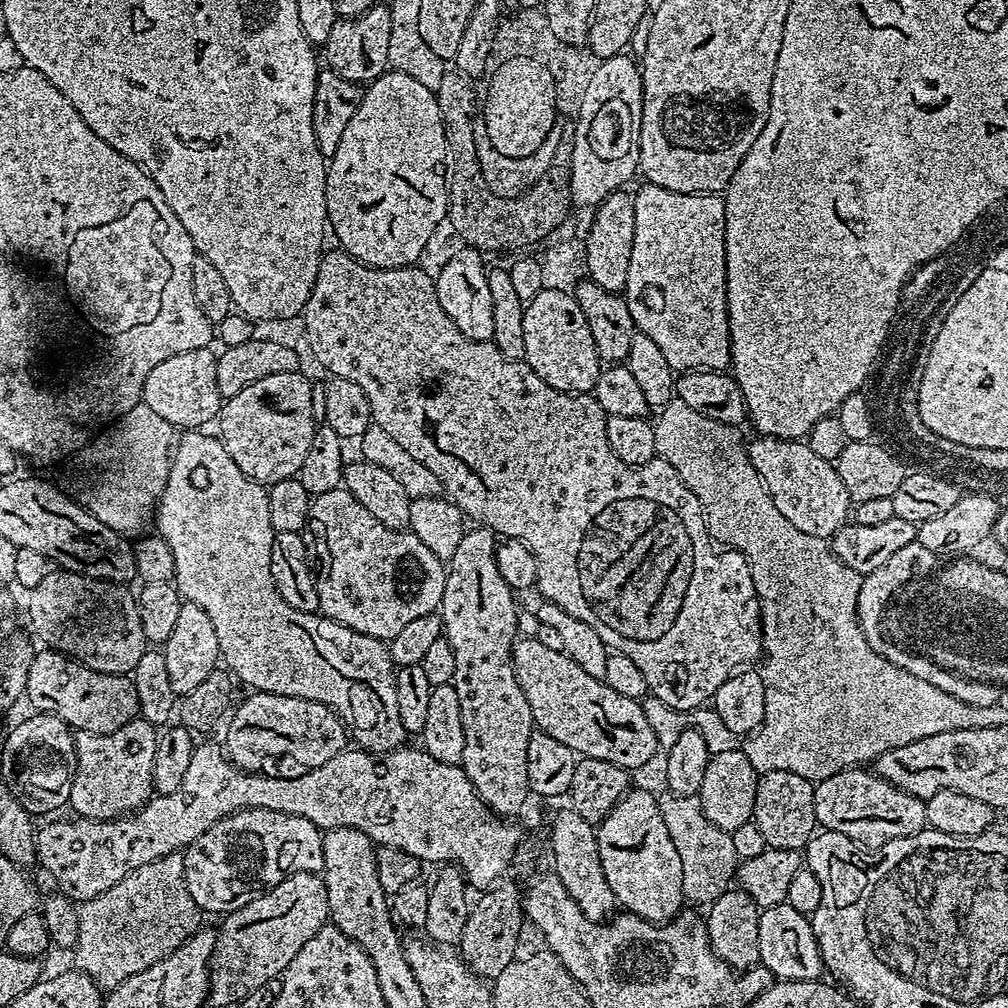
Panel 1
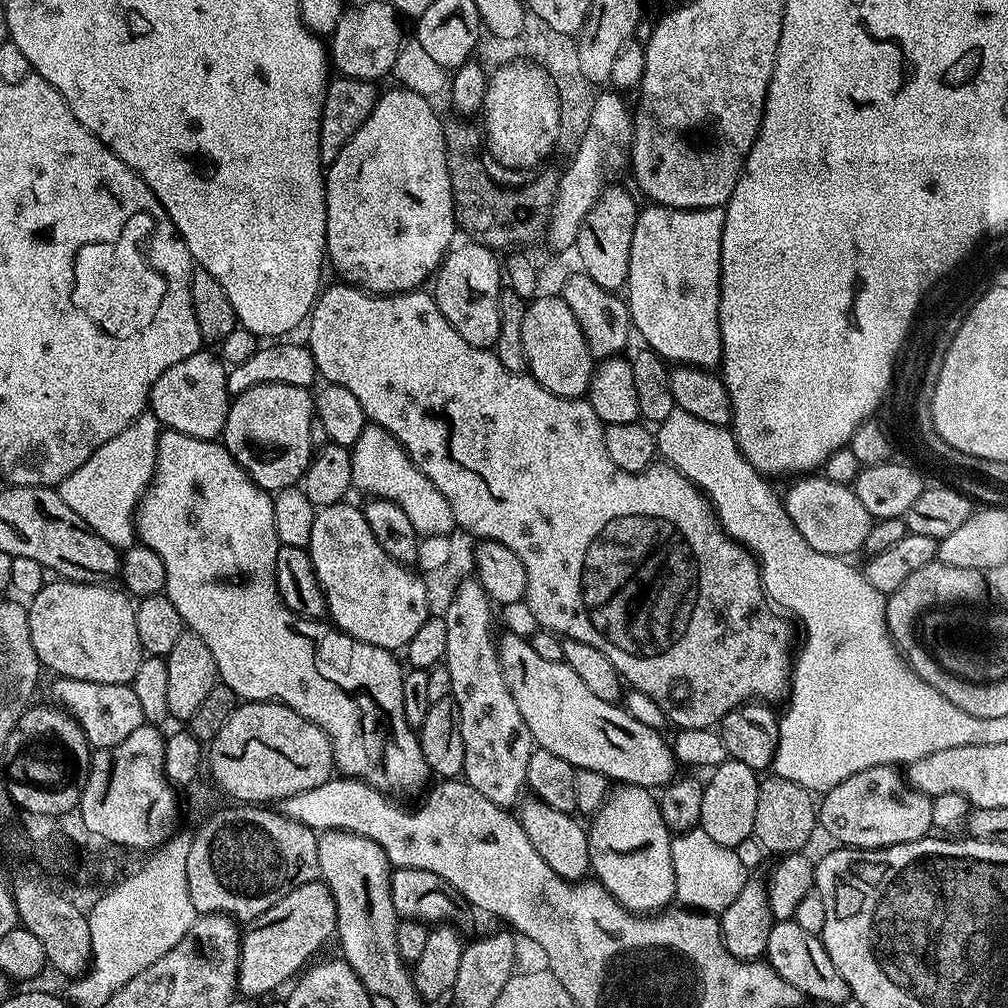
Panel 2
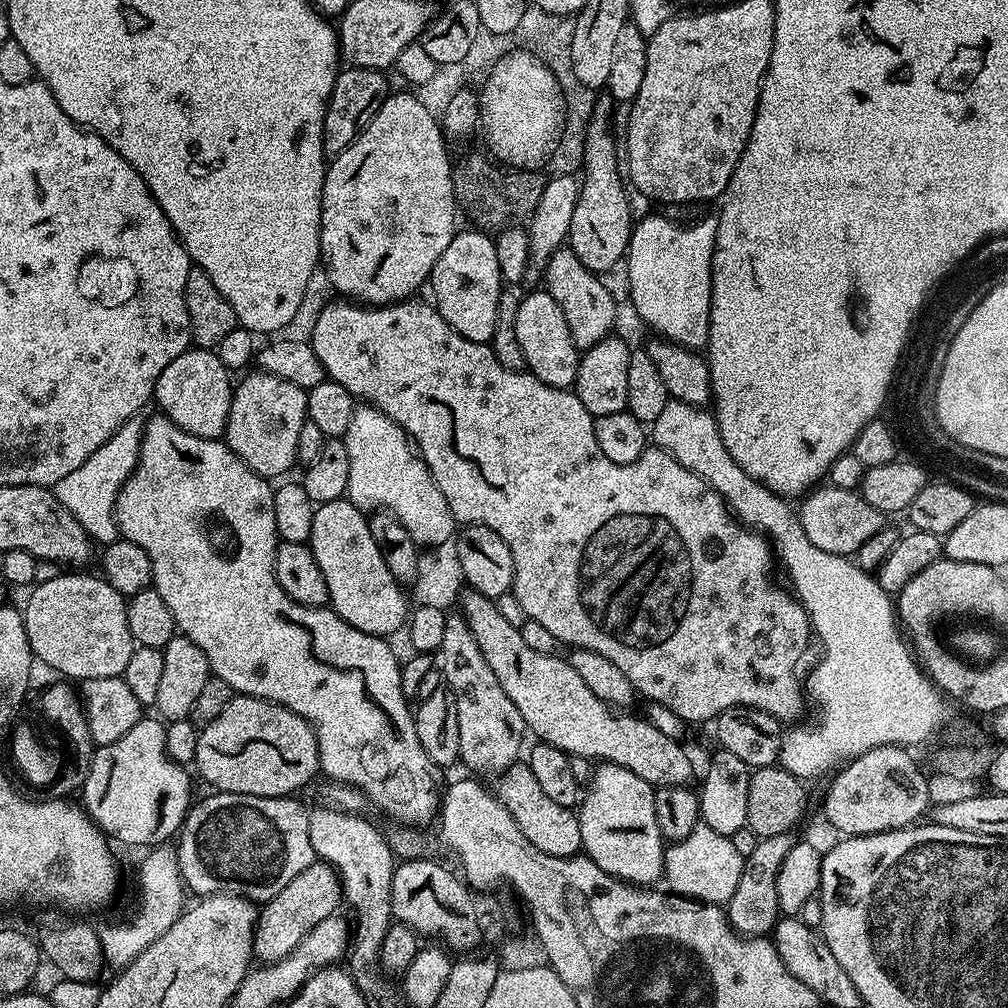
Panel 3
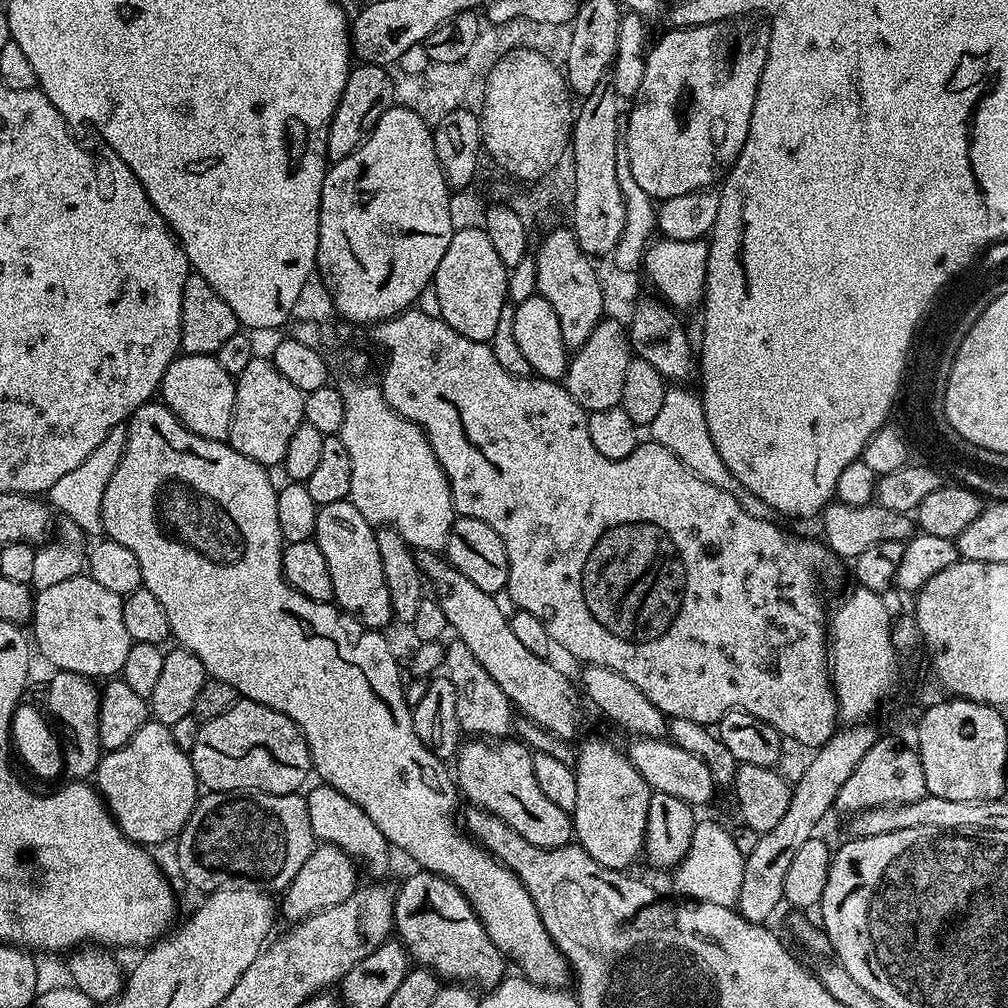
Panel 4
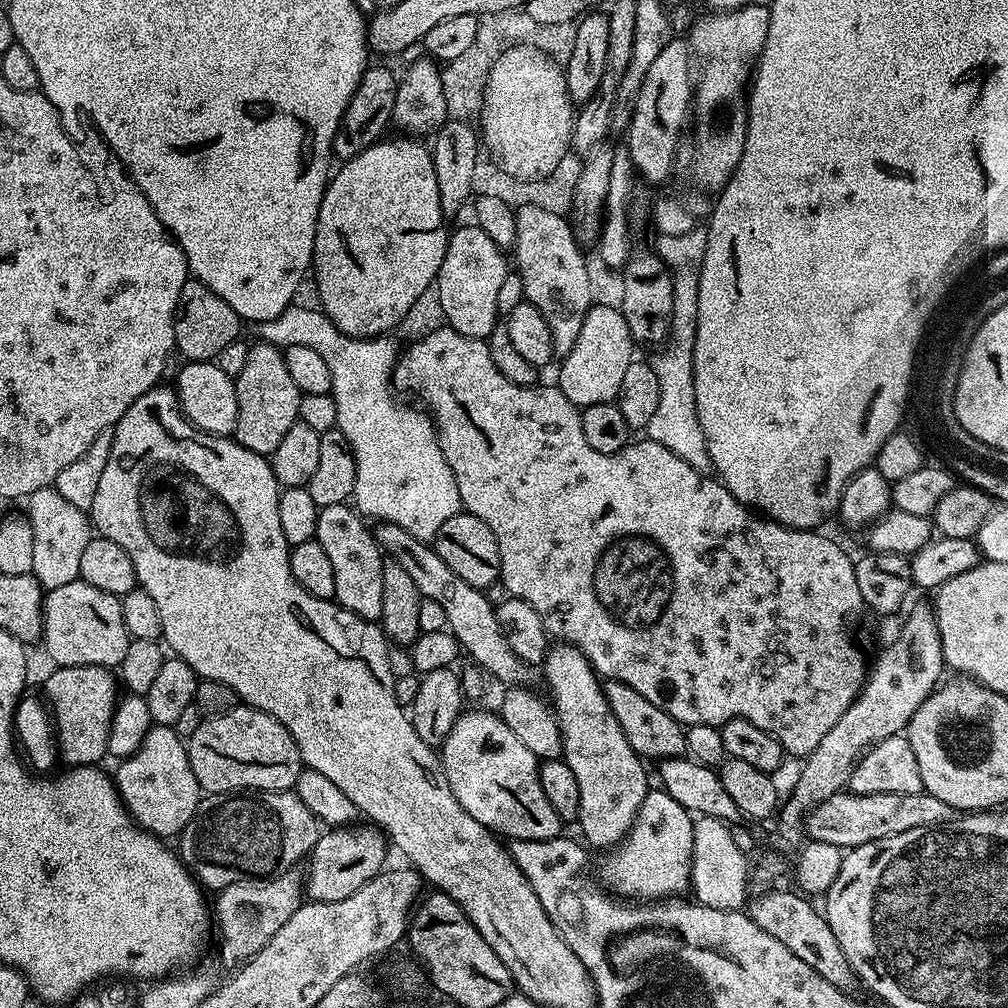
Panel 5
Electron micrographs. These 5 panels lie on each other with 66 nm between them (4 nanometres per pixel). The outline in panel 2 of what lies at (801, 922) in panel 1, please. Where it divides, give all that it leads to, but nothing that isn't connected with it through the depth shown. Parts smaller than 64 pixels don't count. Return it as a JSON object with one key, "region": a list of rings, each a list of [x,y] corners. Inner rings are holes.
{"region":[[[795,919],[776,920],[773,923],[764,956],[766,962],[791,985],[793,991],[836,1006],[851,1001],[849,986],[831,961],[819,935],[807,932]]]}

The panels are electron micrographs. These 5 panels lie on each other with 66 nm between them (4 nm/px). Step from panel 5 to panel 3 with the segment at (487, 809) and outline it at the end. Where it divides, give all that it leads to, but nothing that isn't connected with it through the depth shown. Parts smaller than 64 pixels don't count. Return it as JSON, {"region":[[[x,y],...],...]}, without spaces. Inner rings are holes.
{"region":[[[527,766],[517,767],[508,778],[509,783],[504,788],[502,803],[504,809],[514,818],[514,822],[518,822],[522,834],[526,834],[526,838],[535,848],[542,850],[542,854],[561,858],[575,857],[582,848],[579,815],[571,808],[558,806],[558,802],[550,802],[550,798],[542,794],[534,774],[530,774]]]}

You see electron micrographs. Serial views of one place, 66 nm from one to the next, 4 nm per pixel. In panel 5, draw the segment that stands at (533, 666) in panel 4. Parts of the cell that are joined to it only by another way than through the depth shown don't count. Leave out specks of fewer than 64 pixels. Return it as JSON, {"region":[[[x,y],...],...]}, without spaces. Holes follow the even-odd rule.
{"region":[[[380,522],[375,525],[374,535],[383,555],[398,562],[406,574],[414,578],[414,586],[418,586],[421,597],[438,602],[438,606],[446,610],[447,631],[455,634],[461,649],[467,655],[469,652],[481,669],[488,670],[504,686],[524,686],[529,683],[533,669],[523,664],[514,650],[510,650],[510,642],[506,642],[493,601],[488,601],[481,589],[470,586],[470,582],[462,582],[462,578],[458,578],[458,574],[454,574],[454,570],[450,570],[442,558],[438,558],[431,543],[414,538],[414,534],[406,534],[402,526]]]}

